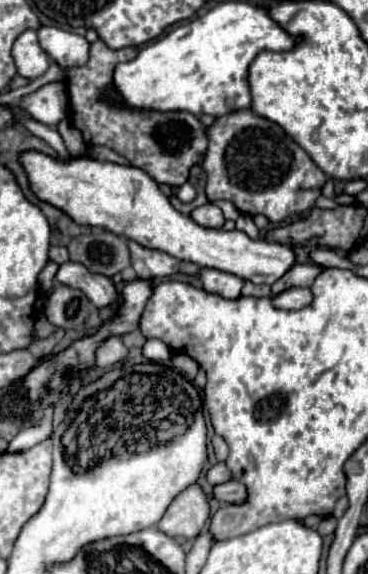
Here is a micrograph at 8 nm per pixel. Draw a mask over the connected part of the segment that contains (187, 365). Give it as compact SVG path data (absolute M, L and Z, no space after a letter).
M178 354L178 356L172 358L172 364L174 364L174 368L178 368L180 372L184 372L188 380L194 380L194 376L196 376L196 372L198 372L198 364L196 364L190 356Z

